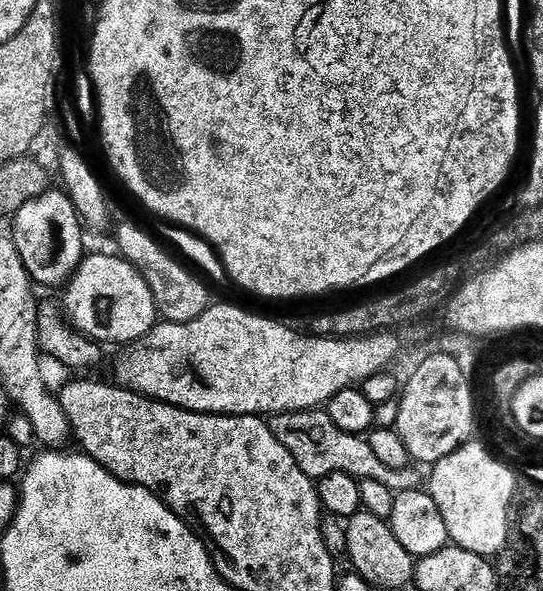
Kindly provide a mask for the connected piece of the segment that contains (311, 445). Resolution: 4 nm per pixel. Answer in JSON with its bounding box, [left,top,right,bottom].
[270,410,422,492]

